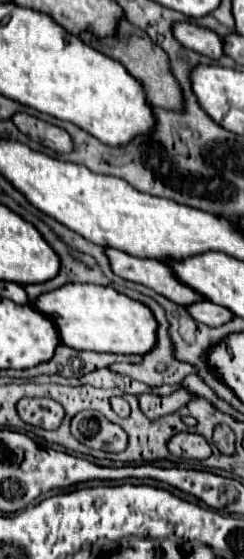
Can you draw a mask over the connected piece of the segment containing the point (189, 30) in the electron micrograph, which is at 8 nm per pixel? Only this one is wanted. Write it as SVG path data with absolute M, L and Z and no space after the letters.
M176 21L172 25L172 35L180 41L180 45L206 55L210 59L220 59L222 53L222 39L214 31L188 23L188 21Z

